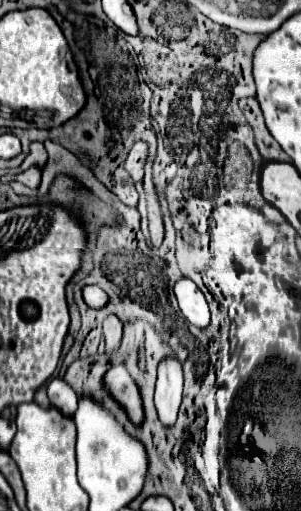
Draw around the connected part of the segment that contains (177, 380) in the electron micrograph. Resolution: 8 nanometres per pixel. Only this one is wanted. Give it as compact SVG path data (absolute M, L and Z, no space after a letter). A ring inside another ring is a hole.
M165 359L159 365L157 389L155 389L155 409L163 427L171 427L177 421L183 391L183 371L177 359Z

